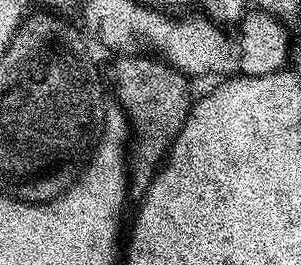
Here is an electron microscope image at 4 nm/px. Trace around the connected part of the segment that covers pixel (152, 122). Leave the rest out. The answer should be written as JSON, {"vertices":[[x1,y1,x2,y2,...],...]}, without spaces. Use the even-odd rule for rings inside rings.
{"vertices":[[128,53,117,59,112,65,115,100,125,112,132,132,128,151,128,183,133,192,135,190,136,194,142,195,154,179,183,121,187,119,192,94,187,76,155,56]]}

